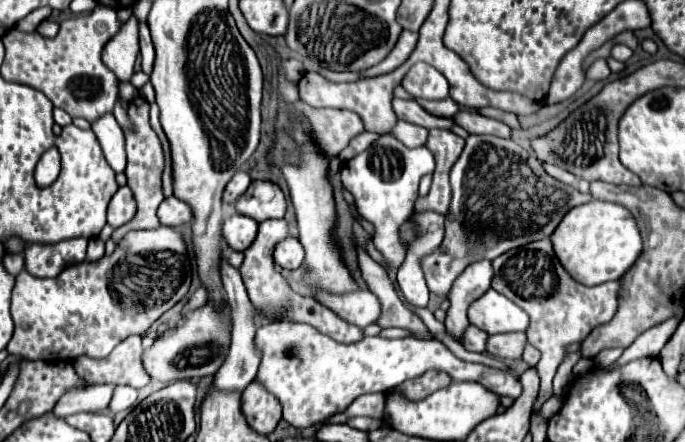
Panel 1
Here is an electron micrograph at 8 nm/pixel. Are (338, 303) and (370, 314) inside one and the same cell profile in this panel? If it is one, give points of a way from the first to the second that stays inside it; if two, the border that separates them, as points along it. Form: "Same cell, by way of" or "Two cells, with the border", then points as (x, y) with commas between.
Same cell, by way of (368, 308)

